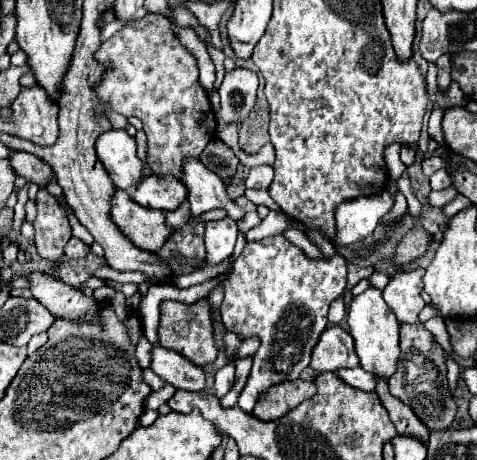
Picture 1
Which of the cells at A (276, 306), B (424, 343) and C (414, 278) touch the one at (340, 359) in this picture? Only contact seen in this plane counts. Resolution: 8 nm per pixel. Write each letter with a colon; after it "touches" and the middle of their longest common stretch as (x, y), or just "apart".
A: touches (316, 344)
B: apart
C: apart

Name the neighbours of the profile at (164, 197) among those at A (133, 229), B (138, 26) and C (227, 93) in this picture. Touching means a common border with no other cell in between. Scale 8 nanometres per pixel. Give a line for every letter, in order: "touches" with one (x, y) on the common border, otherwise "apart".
A: touches (143, 205)
B: touches (168, 174)
C: apart

